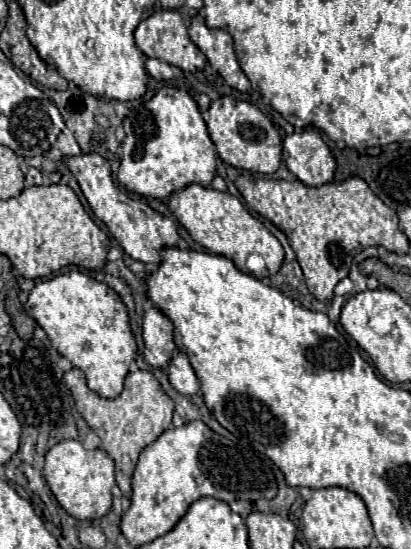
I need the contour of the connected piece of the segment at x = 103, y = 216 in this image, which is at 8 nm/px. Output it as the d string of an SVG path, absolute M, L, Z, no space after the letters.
M82 152L78 156L64 156L62 162L76 176L94 216L98 216L108 226L110 234L118 240L118 244L124 248L124 252L128 256L132 256L134 260L142 260L144 264L158 264L162 260L160 250L164 246L178 244L180 236L178 236L176 224L170 218L152 210L142 198L134 198L126 192L120 192L112 182L110 164L100 154Z

